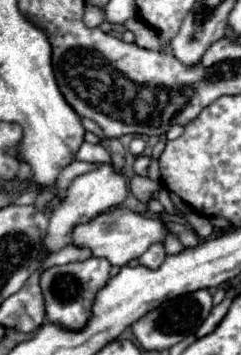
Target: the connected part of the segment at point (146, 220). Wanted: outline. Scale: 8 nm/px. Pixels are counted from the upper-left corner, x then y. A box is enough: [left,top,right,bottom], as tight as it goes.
[74,207,168,265]

